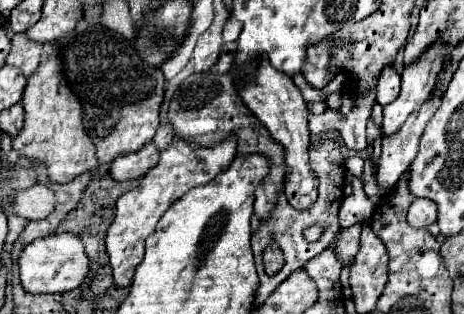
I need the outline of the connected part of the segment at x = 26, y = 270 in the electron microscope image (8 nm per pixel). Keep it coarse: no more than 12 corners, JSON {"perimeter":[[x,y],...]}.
{"perimeter":[[77,234],[33,240],[19,258],[29,294],[69,292],[89,274]]}

